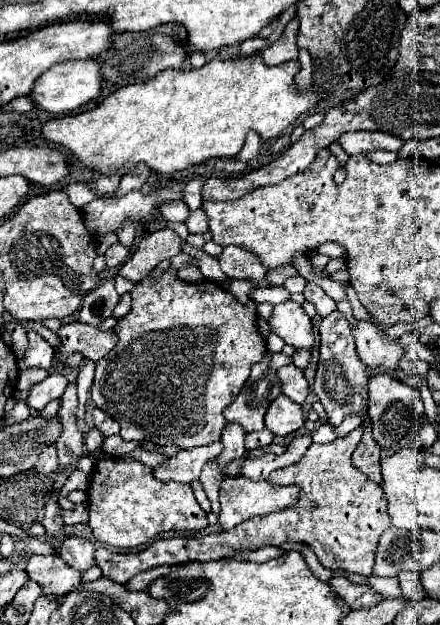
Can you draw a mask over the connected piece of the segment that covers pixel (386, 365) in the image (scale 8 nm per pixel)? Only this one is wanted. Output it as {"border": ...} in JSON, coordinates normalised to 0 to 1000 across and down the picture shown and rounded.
{"border":[[[816,512],[802,525],[816,573],[830,586],[870,595],[893,595],[907,576],[920,570],[920,557],[902,550],[902,541],[880,538],[857,518]]]}

